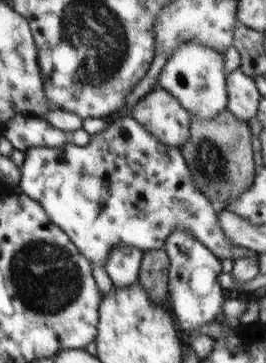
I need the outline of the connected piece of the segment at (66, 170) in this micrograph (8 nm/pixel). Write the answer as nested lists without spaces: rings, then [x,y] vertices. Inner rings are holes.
[[[133,118],[116,119],[105,129],[104,133],[91,136],[89,145],[81,146],[69,142],[56,147],[28,148],[24,154],[25,162],[20,168],[21,179],[19,187],[21,188],[21,192],[25,193],[30,199],[36,200],[44,208],[50,220],[67,234],[67,237],[74,243],[74,246],[81,251],[81,254],[85,256],[92,265],[100,264],[104,266],[109,258],[109,253],[119,244],[135,247],[142,251],[148,251],[152,248],[161,250],[165,247],[165,241],[169,239],[169,233],[171,233],[173,229],[183,229],[187,231],[187,233],[193,234],[193,237],[205,247],[209,248],[218,259],[233,259],[231,253],[235,245],[225,237],[225,233],[223,233],[223,229],[221,229],[218,219],[218,206],[212,203],[204,193],[197,191],[192,181],[191,174],[189,173],[189,168],[186,164],[187,161],[180,150],[180,146],[165,145],[157,141],[151,133],[143,128],[143,125],[137,122],[137,120],[133,120]]]

